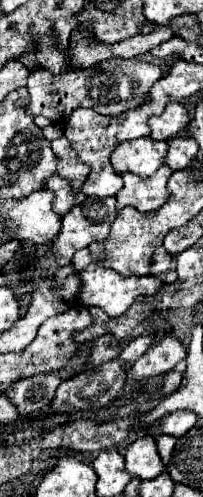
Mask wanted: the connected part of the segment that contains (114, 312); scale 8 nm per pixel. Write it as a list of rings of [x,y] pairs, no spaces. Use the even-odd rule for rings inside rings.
[[[89,264],[81,272],[81,290],[79,290],[79,304],[83,306],[101,306],[109,316],[121,316],[139,296],[153,296],[163,286],[163,280],[153,276],[119,276],[119,272],[105,268],[101,264]]]

